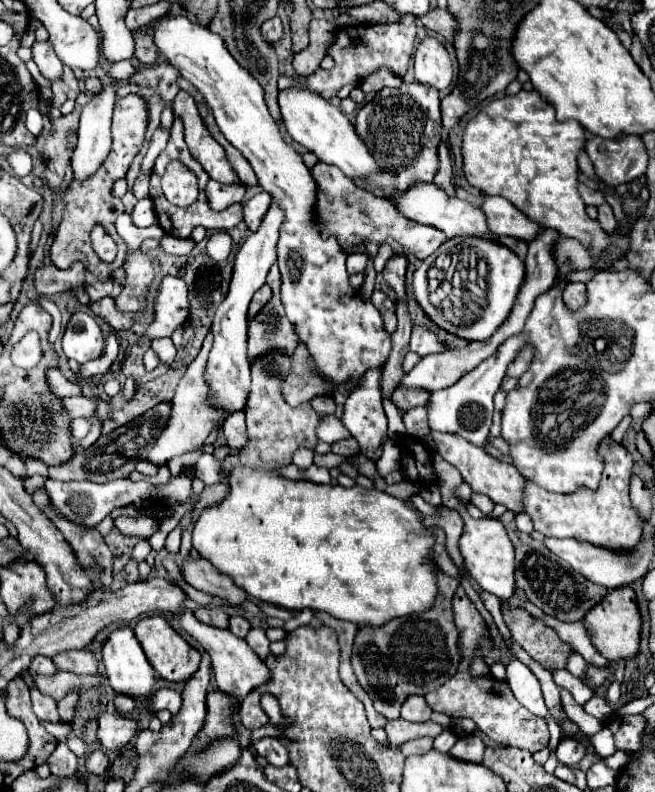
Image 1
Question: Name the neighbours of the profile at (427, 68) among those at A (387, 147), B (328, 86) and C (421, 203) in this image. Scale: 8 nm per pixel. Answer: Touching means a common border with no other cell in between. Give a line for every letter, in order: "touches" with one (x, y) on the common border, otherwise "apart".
A: touches (427, 85)
B: touches (413, 50)
C: apart

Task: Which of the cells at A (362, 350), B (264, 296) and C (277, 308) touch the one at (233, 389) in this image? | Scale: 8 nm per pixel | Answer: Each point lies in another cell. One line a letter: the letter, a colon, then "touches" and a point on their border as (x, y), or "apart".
A: touches (281, 225)
B: touches (251, 299)
C: touches (247, 341)

